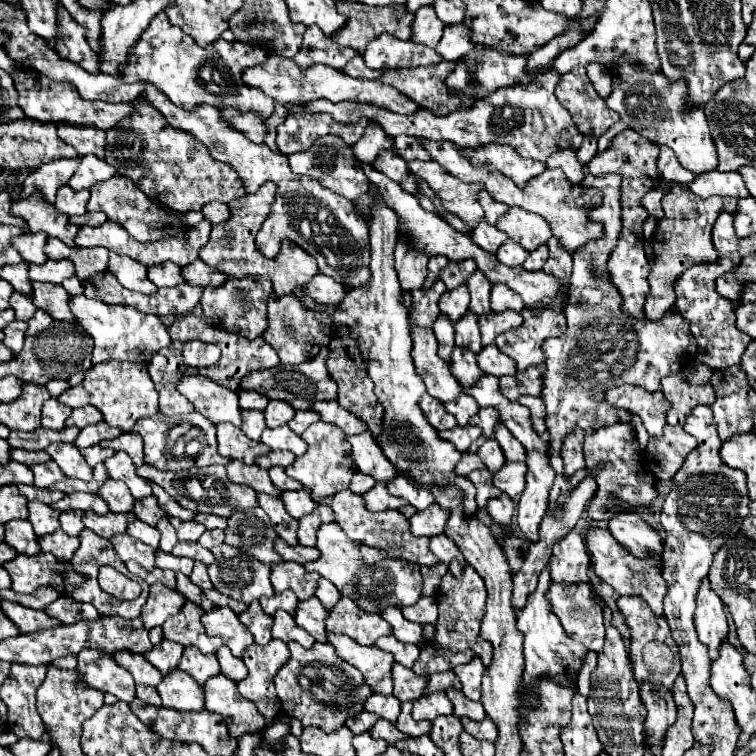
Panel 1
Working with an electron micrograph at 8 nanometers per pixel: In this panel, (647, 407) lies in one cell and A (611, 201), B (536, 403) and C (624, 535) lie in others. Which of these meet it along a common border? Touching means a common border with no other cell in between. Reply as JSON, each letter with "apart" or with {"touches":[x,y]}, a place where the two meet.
{"A":{"touches":[613,405]},"B":"apart","C":"apart"}

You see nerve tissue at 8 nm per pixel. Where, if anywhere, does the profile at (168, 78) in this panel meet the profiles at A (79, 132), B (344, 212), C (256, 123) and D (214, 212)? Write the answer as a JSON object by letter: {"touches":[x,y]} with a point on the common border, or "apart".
{"A":"apart","B":{"touches":[179,105]},"C":{"touches":[245,111]},"D":"apart"}

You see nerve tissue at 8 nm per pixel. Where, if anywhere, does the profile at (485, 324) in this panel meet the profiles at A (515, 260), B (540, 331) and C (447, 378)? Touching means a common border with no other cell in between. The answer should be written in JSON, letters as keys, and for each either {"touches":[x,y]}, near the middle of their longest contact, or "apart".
{"A":"apart","B":{"touches":[511,329]},"C":"apart"}

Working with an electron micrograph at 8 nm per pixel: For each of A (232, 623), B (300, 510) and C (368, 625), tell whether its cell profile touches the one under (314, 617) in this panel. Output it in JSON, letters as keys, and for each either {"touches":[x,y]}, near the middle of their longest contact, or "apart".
{"A":"apart","B":"apart","C":{"touches":[325,621]}}

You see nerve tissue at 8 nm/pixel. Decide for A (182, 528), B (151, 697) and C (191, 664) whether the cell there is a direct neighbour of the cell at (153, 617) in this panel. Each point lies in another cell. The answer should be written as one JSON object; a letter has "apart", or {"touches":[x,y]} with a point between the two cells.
{"A":"apart","B":"apart","C":"apart"}

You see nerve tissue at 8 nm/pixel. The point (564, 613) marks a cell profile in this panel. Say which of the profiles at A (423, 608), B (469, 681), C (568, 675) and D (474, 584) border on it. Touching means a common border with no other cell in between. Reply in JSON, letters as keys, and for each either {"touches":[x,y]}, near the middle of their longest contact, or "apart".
{"A":"apart","B":"apart","C":{"touches":[561,623]},"D":"apart"}

